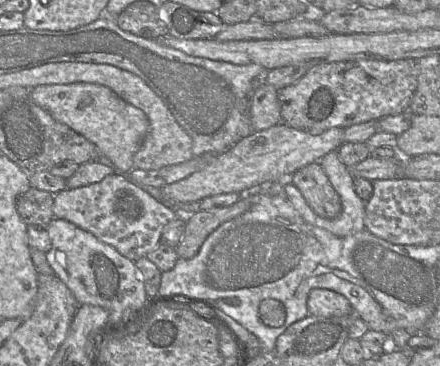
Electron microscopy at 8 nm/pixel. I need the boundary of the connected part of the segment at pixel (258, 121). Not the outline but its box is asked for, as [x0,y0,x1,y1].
[250,82,281,132]

